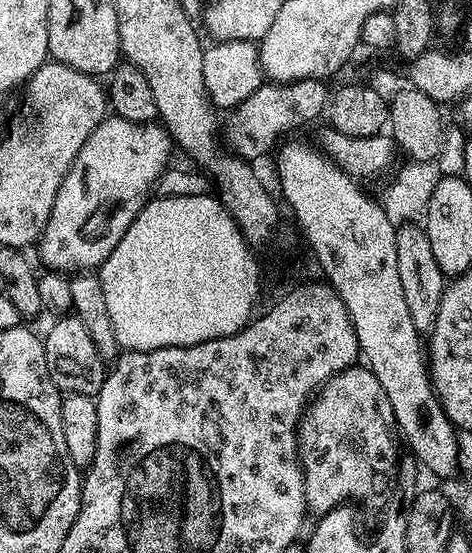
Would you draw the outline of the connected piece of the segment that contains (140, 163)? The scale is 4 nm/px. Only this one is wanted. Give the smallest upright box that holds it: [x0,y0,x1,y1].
[37,115,173,273]

